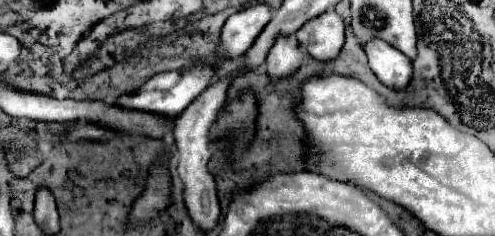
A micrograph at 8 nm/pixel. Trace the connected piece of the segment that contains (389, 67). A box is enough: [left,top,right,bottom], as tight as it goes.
[364,38,412,90]

